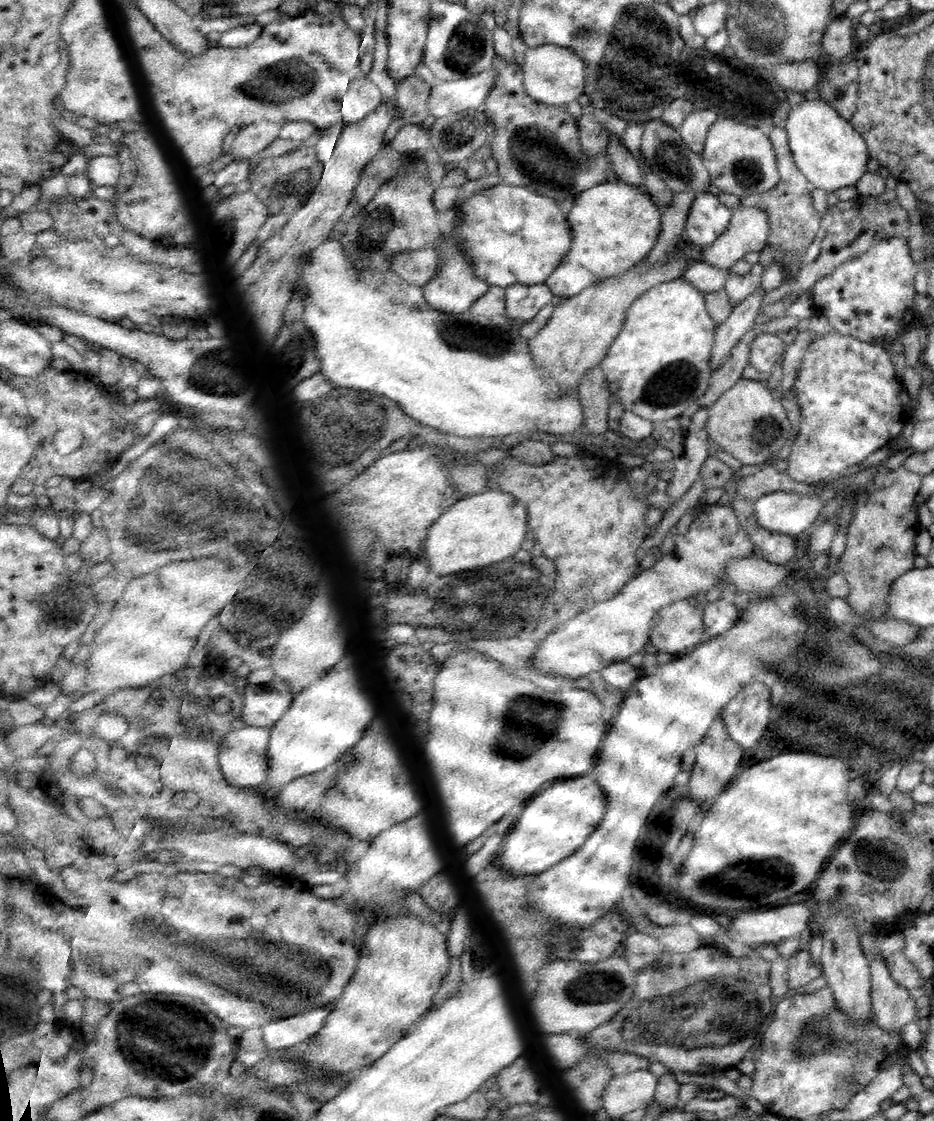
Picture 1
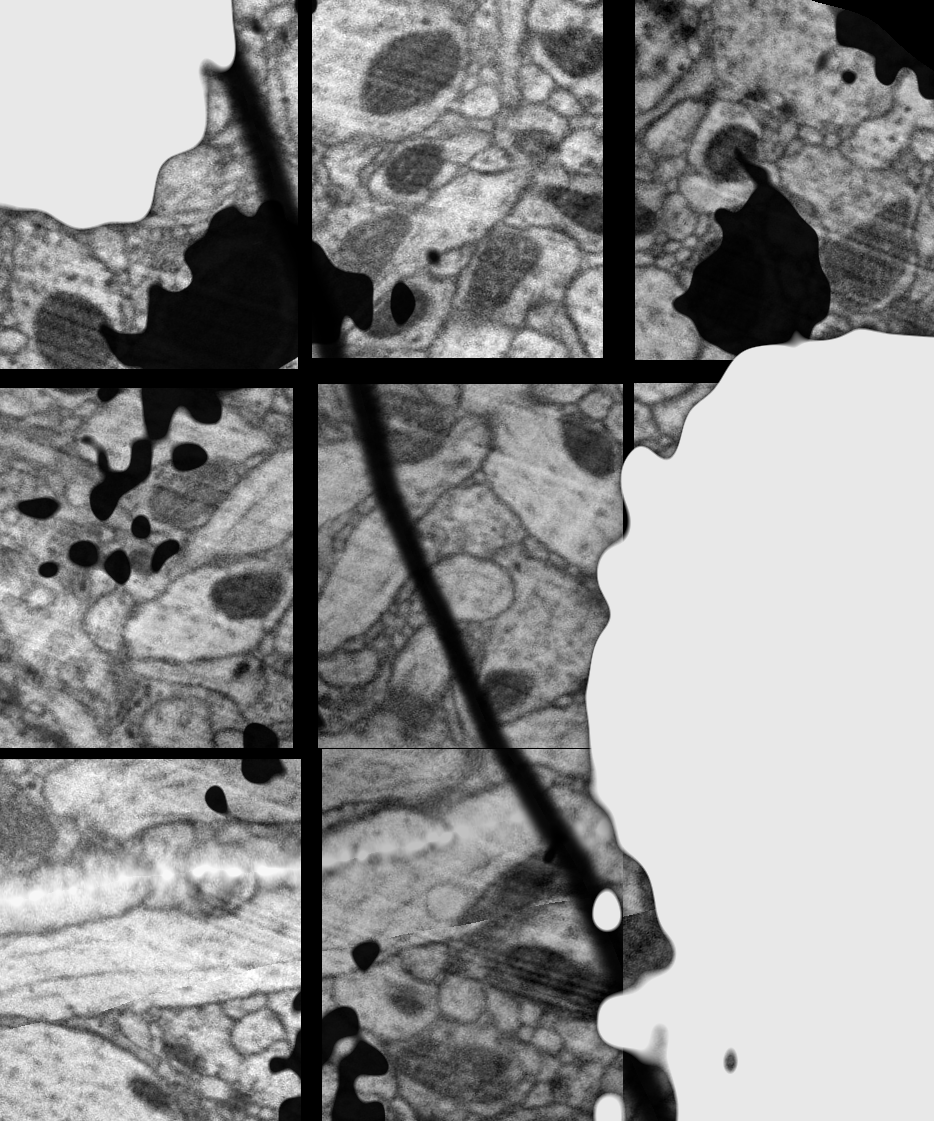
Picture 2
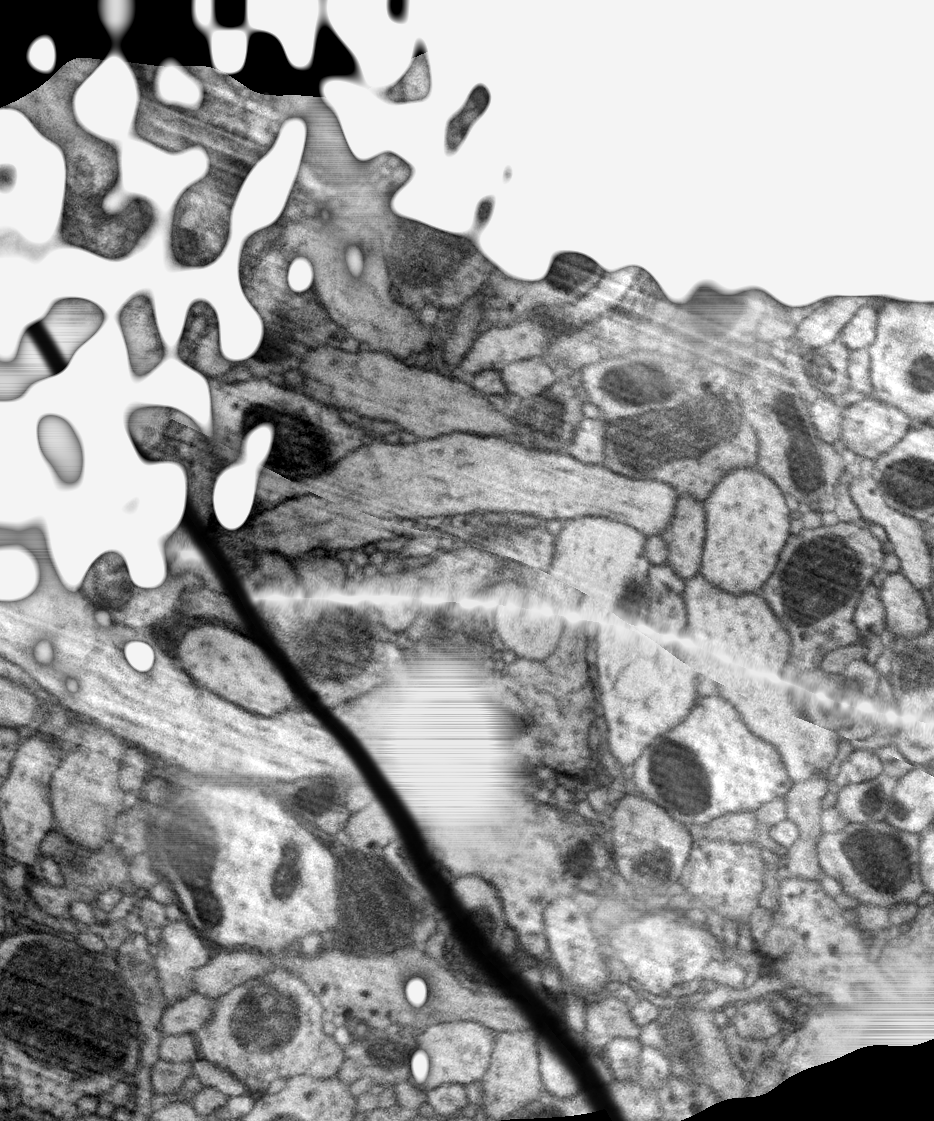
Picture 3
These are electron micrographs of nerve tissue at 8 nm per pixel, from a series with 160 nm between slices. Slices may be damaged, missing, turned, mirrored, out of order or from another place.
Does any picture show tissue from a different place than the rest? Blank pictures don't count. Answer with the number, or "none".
none

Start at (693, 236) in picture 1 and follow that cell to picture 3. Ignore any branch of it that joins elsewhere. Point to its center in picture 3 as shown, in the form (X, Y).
(860, 766)

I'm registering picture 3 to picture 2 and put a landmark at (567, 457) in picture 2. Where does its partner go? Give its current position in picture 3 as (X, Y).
(616, 569)

